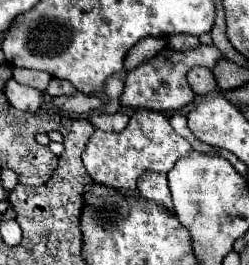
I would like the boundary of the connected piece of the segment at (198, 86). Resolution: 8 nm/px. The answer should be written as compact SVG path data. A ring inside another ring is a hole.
M195 67L195 69L187 75L187 81L189 81L189 87L191 87L197 95L211 93L211 91L215 91L215 87L217 87L211 69L205 69L205 67Z

